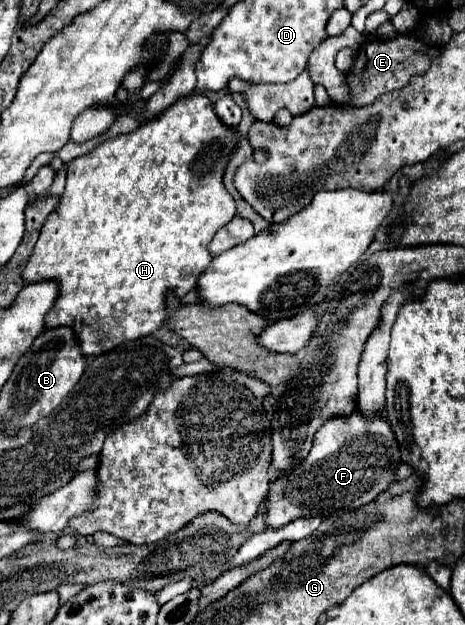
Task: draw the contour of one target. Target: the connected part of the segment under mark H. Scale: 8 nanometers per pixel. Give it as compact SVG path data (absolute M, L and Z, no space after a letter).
M186 95L186 97L180 97L174 105L170 105L158 119L138 127L132 133L108 139L106 143L98 145L88 155L76 157L74 161L70 161L66 189L60 197L60 203L46 217L40 237L28 259L28 265L22 271L22 279L26 283L38 283L38 281L56 281L58 283L58 297L54 301L54 307L50 309L50 313L44 319L46 327L48 329L72 327L72 331L76 333L76 337L80 341L80 351L86 357L96 357L96 355L108 353L108 351L116 349L122 341L134 341L138 337L146 337L146 335L154 333L156 329L160 329L160 325L166 321L168 293L174 293L176 297L184 297L188 291L192 291L196 287L196 281L198 281L202 269L206 269L206 265L210 265L210 261L212 261L212 255L208 253L208 243L212 241L216 231L222 229L236 215L236 203L228 195L226 187L222 185L222 173L226 169L228 157L234 151L234 147L236 147L236 133L216 117L210 99L204 95Z

